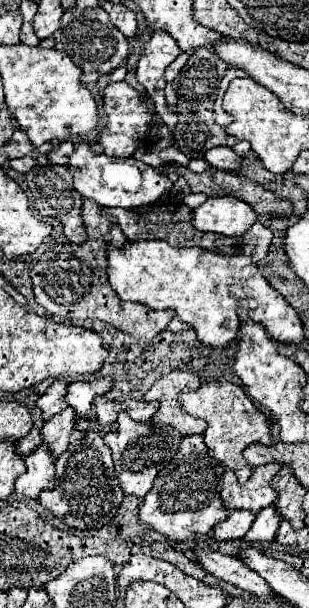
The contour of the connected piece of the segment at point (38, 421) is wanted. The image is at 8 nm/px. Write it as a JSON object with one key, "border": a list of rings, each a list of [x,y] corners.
{"border":[[[33,409],[31,413],[33,413],[33,427],[31,427],[31,431],[23,439],[17,441],[17,453],[21,457],[27,457],[35,447],[39,447],[43,443],[41,433],[39,433],[41,427],[43,427],[43,423],[45,423],[43,417],[41,417],[41,411],[39,409]]]}

